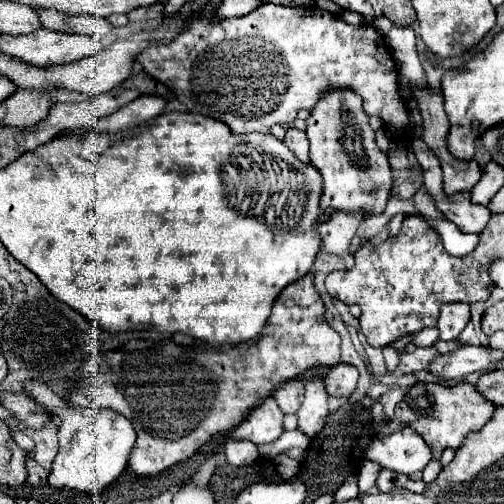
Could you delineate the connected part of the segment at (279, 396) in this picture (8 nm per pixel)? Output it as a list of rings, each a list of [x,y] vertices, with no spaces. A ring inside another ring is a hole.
[[[289,380],[287,384],[281,384],[273,392],[273,398],[277,400],[279,408],[285,414],[295,414],[303,402],[303,382],[301,380]]]

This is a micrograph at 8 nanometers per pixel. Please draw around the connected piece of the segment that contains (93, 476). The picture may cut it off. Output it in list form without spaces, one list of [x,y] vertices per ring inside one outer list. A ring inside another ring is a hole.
[[[29,380],[25,384],[25,390],[47,410],[53,410],[55,416],[61,420],[59,426],[59,452],[53,460],[53,468],[49,472],[49,486],[53,488],[67,488],[77,492],[101,492],[111,482],[115,482],[121,472],[127,466],[129,452],[135,444],[135,430],[131,422],[113,410],[73,410],[69,406],[63,406],[63,398],[51,392],[49,386],[45,386],[39,380]]]

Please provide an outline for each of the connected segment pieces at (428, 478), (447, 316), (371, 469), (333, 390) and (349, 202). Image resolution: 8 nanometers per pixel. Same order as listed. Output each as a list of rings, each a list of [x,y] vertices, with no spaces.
[[[433,458],[433,460],[425,466],[425,470],[423,470],[423,478],[421,478],[421,480],[423,480],[425,484],[431,484],[431,482],[437,478],[437,474],[441,472],[441,468],[443,468],[443,466],[441,466],[441,462]]]
[[[463,302],[443,304],[437,324],[441,332],[441,340],[457,340],[463,328],[467,326],[467,322],[469,322],[469,304]]]
[[[369,460],[363,462],[361,472],[359,472],[359,492],[361,492],[361,494],[365,494],[371,486],[375,486],[375,478],[377,478],[379,470],[381,470],[379,464],[375,466],[375,464],[369,462]]]
[[[335,364],[325,376],[323,376],[323,382],[325,382],[325,388],[329,392],[329,396],[345,396],[349,398],[357,386],[357,368],[351,366],[351,364]]]
[[[335,88],[335,92],[327,92],[327,96],[323,96],[323,100],[319,100],[319,104],[315,104],[315,108],[309,112],[309,118],[307,118],[307,136],[309,136],[309,144],[311,144],[311,164],[317,166],[317,170],[321,172],[323,176],[323,196],[321,196],[321,208],[327,212],[327,210],[363,210],[365,214],[377,214],[377,212],[383,212],[385,210],[385,204],[389,200],[389,192],[391,192],[391,186],[393,186],[393,172],[389,168],[389,162],[387,162],[387,154],[379,150],[379,146],[375,144],[375,130],[369,126],[369,116],[363,112],[363,98],[361,96],[355,96],[355,92],[351,92],[349,88]]]

